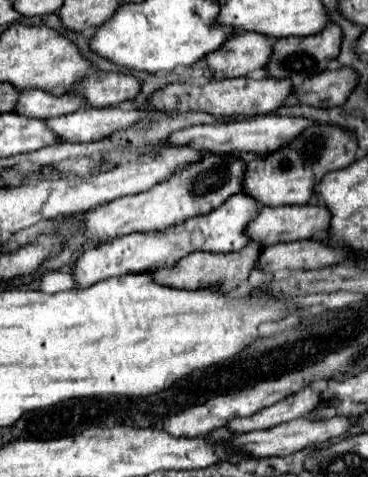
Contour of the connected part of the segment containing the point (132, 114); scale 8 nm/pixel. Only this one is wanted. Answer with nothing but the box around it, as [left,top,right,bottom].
[48,108,142,142]

